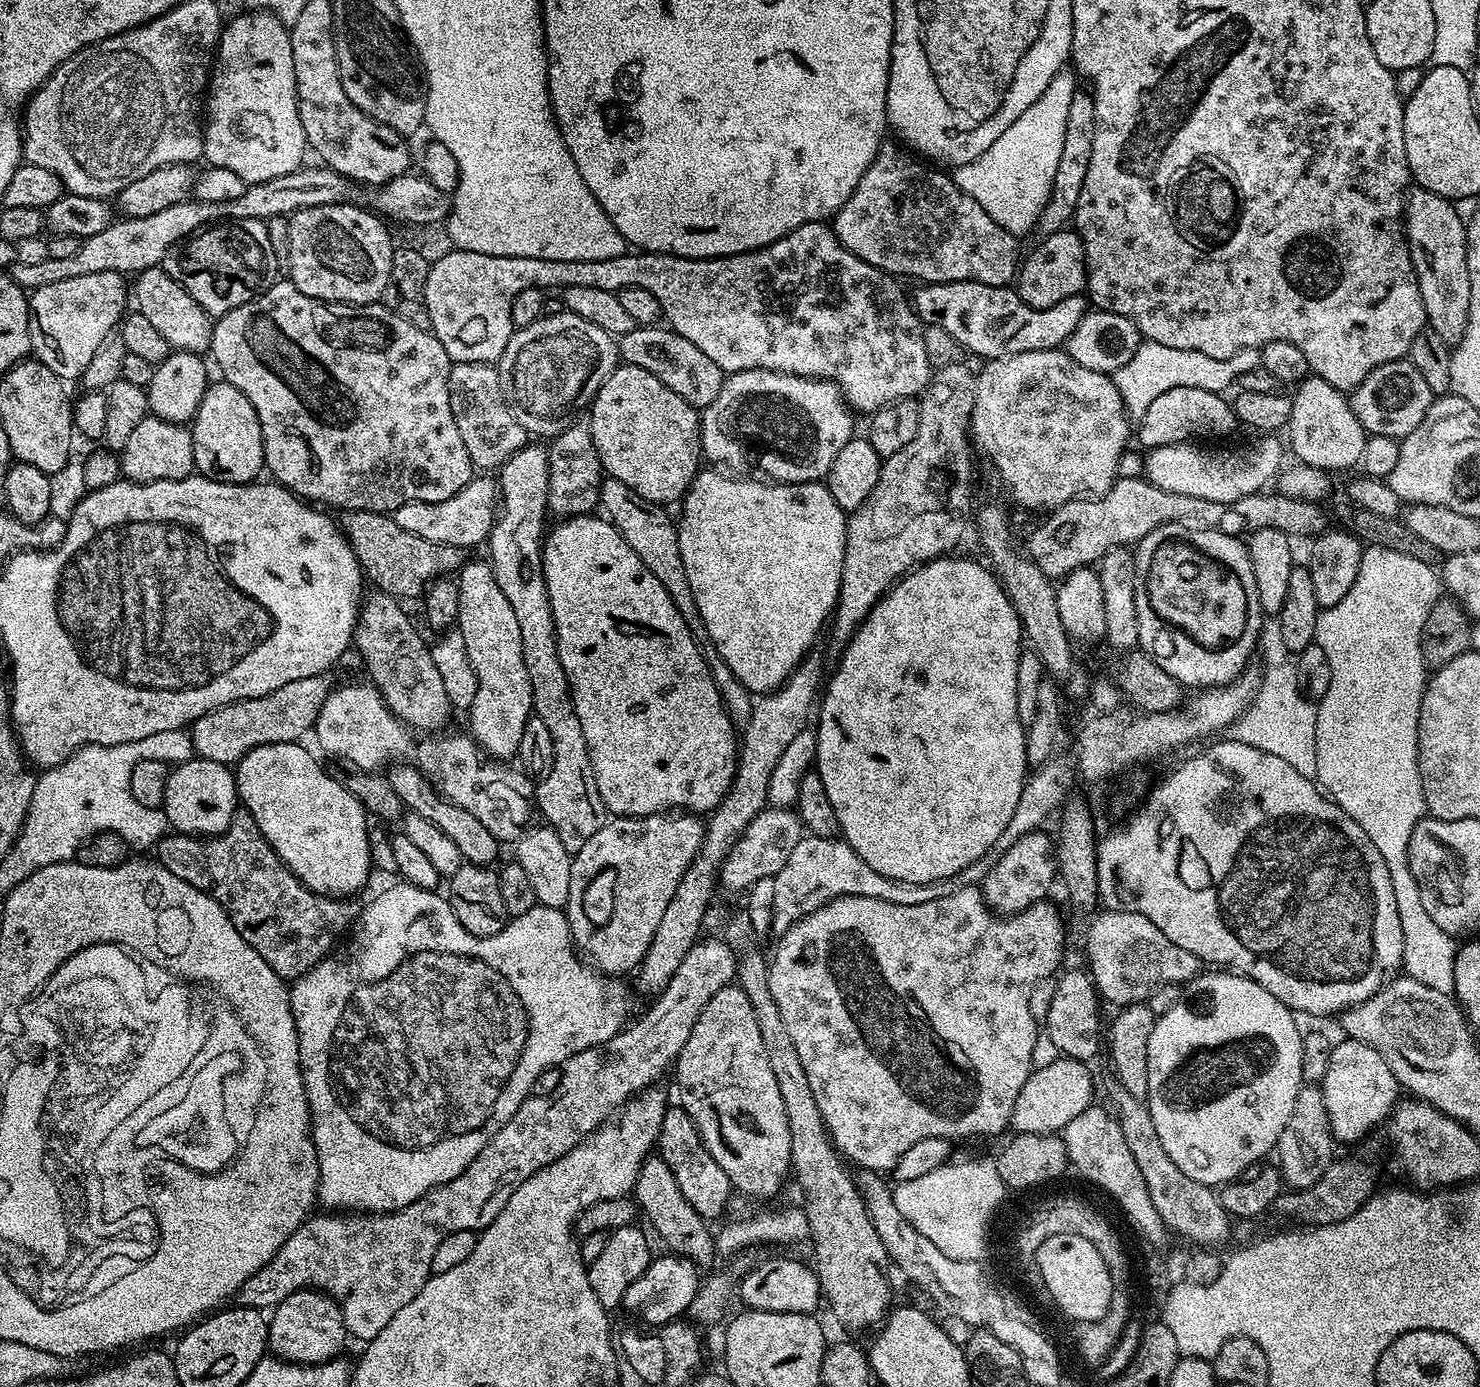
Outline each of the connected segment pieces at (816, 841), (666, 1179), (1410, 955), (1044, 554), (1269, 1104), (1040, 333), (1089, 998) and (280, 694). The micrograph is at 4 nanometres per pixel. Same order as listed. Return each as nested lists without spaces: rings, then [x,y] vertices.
[[[805,835],[798,846],[791,851],[786,866],[772,878],[774,882],[774,906],[772,907],[771,931],[783,934],[790,925],[803,916],[809,916],[829,900],[838,896],[865,896],[878,898],[882,902],[894,902],[898,905],[917,905],[942,898],[961,886],[976,886],[988,874],[989,865],[984,860],[975,860],[968,868],[963,868],[956,876],[948,880],[930,880],[917,882],[911,880],[891,880],[874,870],[843,839],[818,838]]]
[[[659,1154],[649,1155],[648,1159],[642,1162],[642,1168],[638,1170],[636,1179],[634,1200],[642,1216],[652,1223],[653,1230],[668,1247],[665,1249],[669,1253],[683,1256],[696,1266],[710,1263],[712,1255],[717,1255],[717,1241],[714,1239],[713,1229],[708,1229],[711,1228],[709,1221],[703,1220],[698,1210],[694,1210],[690,1202],[686,1202],[682,1190],[678,1190],[678,1181],[674,1178],[670,1166],[666,1166],[666,1162]]]
[[[1418,886],[1414,888],[1394,888],[1394,902],[1398,902],[1398,918],[1402,918],[1402,938],[1404,939],[1404,958],[1402,968],[1411,979],[1422,982],[1422,986],[1430,986],[1430,990],[1455,993],[1456,954],[1458,944],[1452,936],[1442,930],[1430,918],[1422,906],[1422,897]]]
[[[1119,477],[1104,496],[1080,497],[1053,509],[1047,515],[1050,517],[1029,534],[1024,552],[1049,579],[1060,580],[1076,568],[1097,563],[1110,549],[1138,544],[1160,525],[1189,522],[1191,527],[1205,528],[1212,523],[1224,532],[1224,516],[1232,512],[1232,504],[1217,510],[1208,499],[1166,492],[1146,478]]]
[[[1208,970],[1208,973],[1206,972],[1188,981],[1180,1000],[1170,1006],[1165,1013],[1155,1017],[1150,1030],[1150,1042],[1146,1046],[1146,1070],[1148,1071],[1146,1105],[1150,1118],[1153,1119],[1158,1139],[1175,1166],[1178,1166],[1187,1177],[1194,1178],[1197,1182],[1209,1186],[1223,1186],[1240,1178],[1252,1164],[1260,1164],[1263,1156],[1267,1152],[1269,1155],[1275,1149],[1286,1122],[1290,1122],[1290,1114],[1294,1114],[1294,1098],[1298,1098],[1301,1087],[1305,1083],[1302,1074],[1304,1037],[1302,1028],[1296,1025],[1297,1017],[1292,1009],[1285,1006],[1278,998],[1274,998],[1274,994],[1258,986],[1258,982],[1254,982],[1249,976],[1241,976],[1240,973],[1231,970]]]
[[[959,280],[949,284],[920,286],[910,303],[925,325],[937,324],[958,338],[961,349],[984,356],[985,361],[997,360],[1034,350],[1060,348],[1082,322],[1086,306],[1083,295],[1071,296],[1053,308],[1035,308],[1020,296],[1015,287],[986,286],[973,280]]]
[[[1061,971],[1054,980],[1054,994],[1048,1007],[1046,1034],[1050,1042],[1054,1042],[1061,1057],[1092,1062],[1092,1059],[1102,1052],[1102,1028],[1100,1032],[1102,997],[1096,991],[1096,983],[1087,971],[1063,972]]]
[[[327,675],[298,678],[294,682],[286,682],[286,686],[278,686],[278,690],[274,690],[270,694],[262,694],[258,698],[249,700],[236,700],[233,704],[218,706],[214,710],[202,714],[190,725],[193,753],[201,760],[232,766],[239,762],[250,749],[257,748],[259,744],[293,743],[294,738],[300,738],[307,728],[309,731],[315,725],[324,700],[330,691],[328,679]]]

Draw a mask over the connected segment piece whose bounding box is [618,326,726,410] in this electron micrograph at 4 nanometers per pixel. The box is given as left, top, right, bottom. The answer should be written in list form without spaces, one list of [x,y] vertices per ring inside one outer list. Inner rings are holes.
[[[637,326],[634,330],[630,330],[624,336],[619,337],[618,356],[624,364],[638,366],[642,370],[654,374],[654,378],[658,378],[658,382],[670,386],[670,390],[674,390],[674,394],[681,396],[686,403],[691,404],[697,410],[708,408],[710,402],[714,402],[714,398],[718,398],[718,390],[722,390],[724,385],[726,374],[718,366],[718,362],[713,362],[707,354],[702,354],[702,350],[698,350],[698,346],[694,346],[694,342],[690,342],[690,338],[682,338],[682,334],[672,331],[668,326]]]

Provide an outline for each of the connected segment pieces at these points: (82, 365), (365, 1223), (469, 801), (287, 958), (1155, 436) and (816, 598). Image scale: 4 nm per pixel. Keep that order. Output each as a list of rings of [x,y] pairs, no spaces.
[[[118,272],[82,274],[80,277],[66,278],[50,285],[44,285],[31,293],[28,311],[32,314],[32,352],[35,359],[44,364],[65,382],[75,381],[90,366],[94,350],[121,323],[125,315],[124,303],[129,303],[130,288],[124,285],[125,277]]]
[[[701,939],[690,950],[690,954],[682,958],[682,966],[674,970],[674,978],[670,978],[664,991],[653,999],[656,1001],[652,1009],[637,1024],[629,1023],[616,1035],[612,1046],[616,1048],[587,1048],[585,1052],[565,1060],[562,1065],[562,1090],[551,1096],[531,1095],[524,1100],[518,1111],[492,1135],[487,1146],[468,1163],[466,1170],[458,1174],[458,1178],[439,1184],[397,1212],[324,1214],[328,1216],[313,1215],[305,1219],[294,1230],[294,1234],[286,1238],[274,1258],[270,1258],[266,1266],[241,1283],[244,1285],[240,1288],[239,1303],[246,1308],[271,1310],[295,1292],[325,1292],[340,1307],[344,1331],[349,1337],[357,1336],[361,1342],[367,1342],[382,1334],[382,1330],[386,1330],[386,1322],[390,1322],[390,1318],[394,1318],[394,1314],[398,1314],[398,1310],[402,1310],[402,1306],[406,1306],[406,1302],[413,1300],[418,1290],[426,1286],[428,1277],[433,1275],[434,1250],[438,1250],[438,1242],[442,1242],[446,1234],[454,1230],[479,1233],[489,1228],[494,1218],[498,1218],[502,1206],[506,1206],[510,1194],[514,1194],[514,1190],[518,1190],[526,1178],[563,1158],[575,1144],[605,1123],[621,1105],[651,1087],[667,1068],[669,1071],[673,1067],[706,1002],[710,1002],[718,990],[729,987],[737,979],[736,965],[736,954],[731,952],[723,939]]]
[[[463,735],[436,738],[441,740],[434,741],[428,748],[428,756],[418,761],[420,771],[431,773],[444,799],[462,806],[462,810],[470,810],[470,814],[474,814],[474,818],[478,818],[496,840],[519,840],[533,823],[533,781],[519,767],[489,758],[481,752],[480,745],[471,735]]]
[[[237,810],[230,826],[215,837],[213,848],[204,852],[203,843],[196,842],[188,852],[189,837],[183,834],[163,836],[154,849],[155,859],[170,874],[178,874],[182,882],[190,882],[210,898],[214,898],[234,922],[238,934],[285,981],[296,979],[297,970],[303,969],[304,956],[316,952],[320,943],[331,932],[340,932],[354,920],[354,911],[340,898],[319,896],[309,890],[278,858],[270,842],[258,830],[252,815]]]
[[[1178,386],[1174,390],[1166,390],[1166,394],[1158,394],[1154,402],[1146,410],[1144,416],[1139,417],[1140,440],[1145,444],[1145,449],[1159,448],[1162,444],[1183,444],[1185,442],[1199,441],[1199,436],[1228,436],[1238,428],[1236,409],[1231,403],[1224,401],[1225,397],[1219,392],[1198,390],[1190,386]]]
[[[701,470],[696,473],[692,484],[683,497],[684,513],[678,516],[680,549],[682,562],[686,566],[686,578],[692,587],[702,622],[708,631],[708,640],[717,648],[718,654],[725,660],[733,674],[748,688],[752,694],[772,692],[779,688],[795,671],[805,656],[813,651],[812,643],[820,632],[820,627],[829,623],[834,609],[840,599],[840,583],[844,573],[844,551],[848,537],[848,516],[843,508],[834,502],[830,490],[823,483],[786,484],[783,482],[765,482],[760,480],[731,480],[720,470]]]

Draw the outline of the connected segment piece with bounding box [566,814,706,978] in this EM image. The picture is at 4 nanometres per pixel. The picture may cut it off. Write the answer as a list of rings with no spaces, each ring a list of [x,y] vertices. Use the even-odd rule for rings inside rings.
[[[692,814],[612,818],[602,826],[602,830],[598,830],[598,834],[594,834],[594,838],[590,838],[590,842],[586,842],[586,846],[582,846],[582,850],[574,853],[570,866],[570,898],[566,909],[568,928],[572,932],[573,945],[597,972],[608,978],[620,978],[616,976],[639,969],[654,938],[654,930],[658,930],[658,922],[662,922],[662,913],[666,906],[670,906],[670,898],[674,898],[674,890],[682,874],[700,849],[705,827],[705,821]],[[603,868],[609,868],[616,875],[616,905],[612,908],[612,917],[604,925],[600,925],[588,917],[588,912],[584,909],[584,895],[587,894],[592,879]]]

